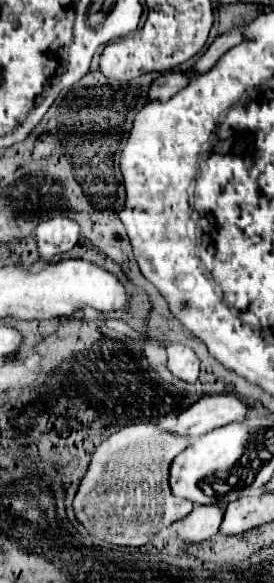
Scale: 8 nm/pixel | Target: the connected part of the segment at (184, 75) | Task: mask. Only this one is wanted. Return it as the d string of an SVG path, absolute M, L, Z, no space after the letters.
M168 72L168 74L162 74L154 86L150 88L150 100L168 100L170 96L174 96L178 90L186 88L186 84L190 84L192 78L188 76L188 72Z

